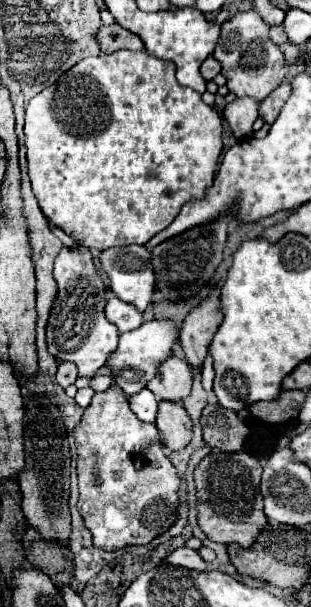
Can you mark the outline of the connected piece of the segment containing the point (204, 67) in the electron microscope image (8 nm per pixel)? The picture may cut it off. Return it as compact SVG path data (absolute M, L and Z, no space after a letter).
M209 56L209 58L201 64L201 68L199 68L199 70L201 70L201 76L203 76L205 80L213 80L213 78L221 72L219 66L221 66L221 64L219 64L213 56Z

